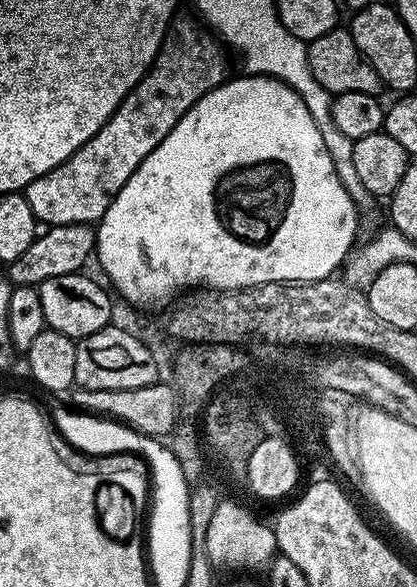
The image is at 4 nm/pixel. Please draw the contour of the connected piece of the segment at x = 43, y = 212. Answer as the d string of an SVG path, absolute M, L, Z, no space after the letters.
M176 20L167 30L167 38L151 70L129 95L125 95L105 127L101 127L101 131L72 157L65 159L65 163L27 185L25 196L36 222L50 227L91 225L102 221L105 211L115 202L121 187L129 183L139 164L210 89L223 84L228 76L224 46L198 20L195 21Z

